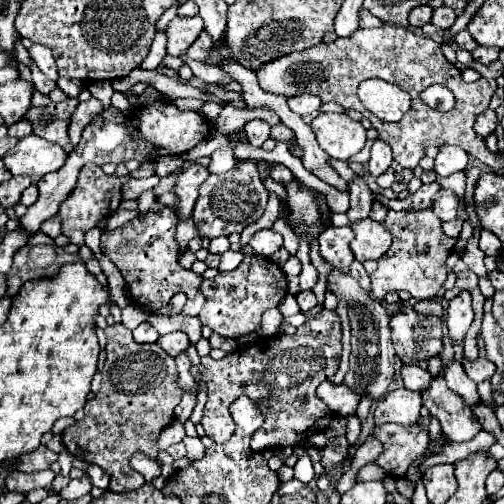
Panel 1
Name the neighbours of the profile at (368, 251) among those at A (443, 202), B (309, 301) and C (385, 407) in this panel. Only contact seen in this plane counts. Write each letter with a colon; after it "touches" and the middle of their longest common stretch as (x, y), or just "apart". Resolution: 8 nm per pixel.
A: apart
B: apart
C: apart

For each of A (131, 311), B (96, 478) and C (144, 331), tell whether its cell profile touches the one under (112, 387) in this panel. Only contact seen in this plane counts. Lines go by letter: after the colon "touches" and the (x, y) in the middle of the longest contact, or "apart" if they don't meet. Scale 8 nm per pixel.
A: touches (125, 326)
B: touches (103, 471)
C: touches (140, 343)

